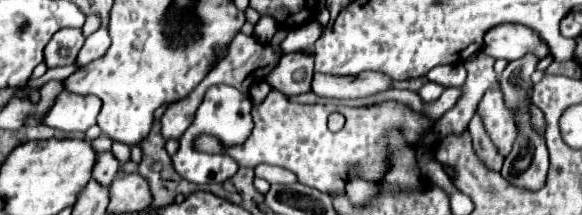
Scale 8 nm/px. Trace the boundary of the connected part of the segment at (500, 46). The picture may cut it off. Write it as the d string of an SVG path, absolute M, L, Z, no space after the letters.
M500 24L498 28L492 28L484 36L482 50L492 58L504 58L508 62L526 54L534 54L538 60L552 54L540 34L524 24Z

